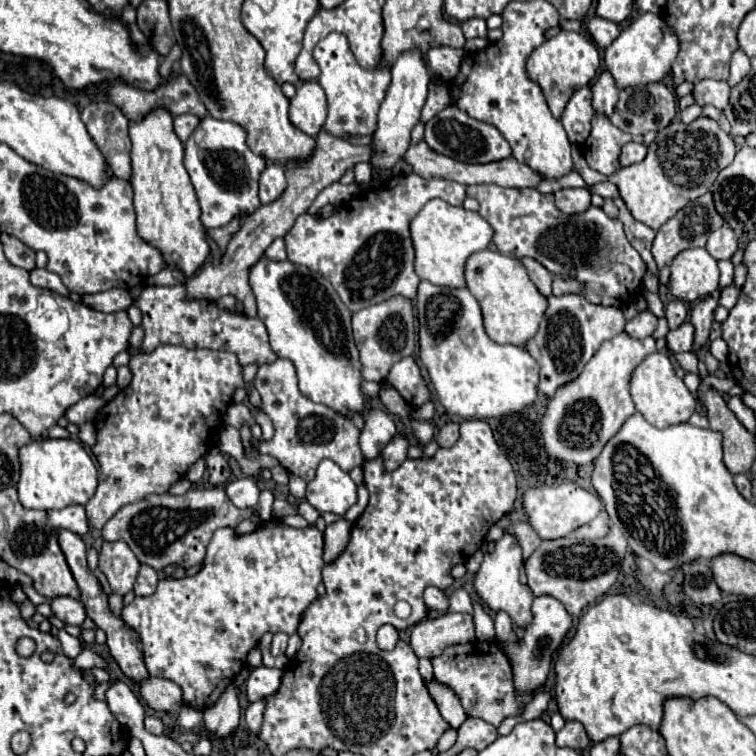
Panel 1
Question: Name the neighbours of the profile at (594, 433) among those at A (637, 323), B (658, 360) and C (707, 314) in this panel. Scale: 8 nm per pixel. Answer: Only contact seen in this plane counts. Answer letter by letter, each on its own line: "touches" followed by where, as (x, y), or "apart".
A: touches (636, 338)
B: touches (631, 377)
C: apart

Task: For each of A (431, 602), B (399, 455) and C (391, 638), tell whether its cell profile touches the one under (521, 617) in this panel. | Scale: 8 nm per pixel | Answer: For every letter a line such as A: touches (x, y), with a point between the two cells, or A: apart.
A: apart
B: apart
C: apart

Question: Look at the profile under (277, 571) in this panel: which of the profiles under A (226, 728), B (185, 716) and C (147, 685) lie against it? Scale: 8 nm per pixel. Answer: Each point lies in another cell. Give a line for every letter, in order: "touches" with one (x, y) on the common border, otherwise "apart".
A: touches (219, 697)
B: touches (193, 708)
C: touches (173, 682)

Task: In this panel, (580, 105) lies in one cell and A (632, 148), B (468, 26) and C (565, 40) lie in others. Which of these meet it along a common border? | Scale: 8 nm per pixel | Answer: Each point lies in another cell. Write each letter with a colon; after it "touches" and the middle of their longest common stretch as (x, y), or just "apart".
A: apart
B: apart
C: touches (571, 96)

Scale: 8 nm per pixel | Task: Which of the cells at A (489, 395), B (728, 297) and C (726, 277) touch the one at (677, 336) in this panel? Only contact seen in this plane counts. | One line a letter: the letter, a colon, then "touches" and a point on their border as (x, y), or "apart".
A: apart
B: apart
C: apart

